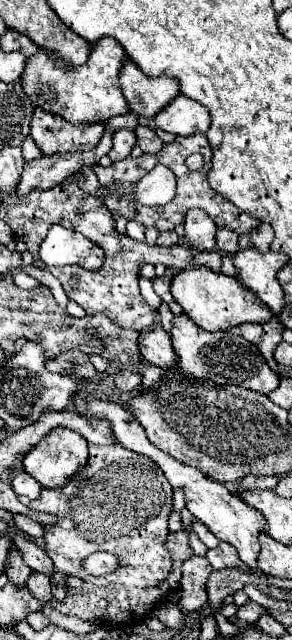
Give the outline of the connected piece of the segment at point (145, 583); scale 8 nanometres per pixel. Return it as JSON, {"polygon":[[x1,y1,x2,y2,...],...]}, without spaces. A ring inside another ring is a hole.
{"polygon":[[119,443,109,445,109,447,99,447,99,445,89,445,89,461,87,465,63,487,59,489,43,489,41,499,31,501,31,509,35,511,45,511,53,513,59,517,57,525,45,527,45,545,47,553,53,561,53,565,63,573,63,575,73,575,83,581,97,586,112,586,120,589,123,587,153,587,159,585,171,571,171,557,165,549,165,537,169,533,167,529,167,517,153,517,155,513,167,515,173,507,171,503,171,485,161,473,159,467,153,467,153,461,137,455,129,449,123,449],[97,551,107,551,113,555,119,555,119,567,105,576,95,577,89,575,87,571,81,571,83,559,97,553]]}

